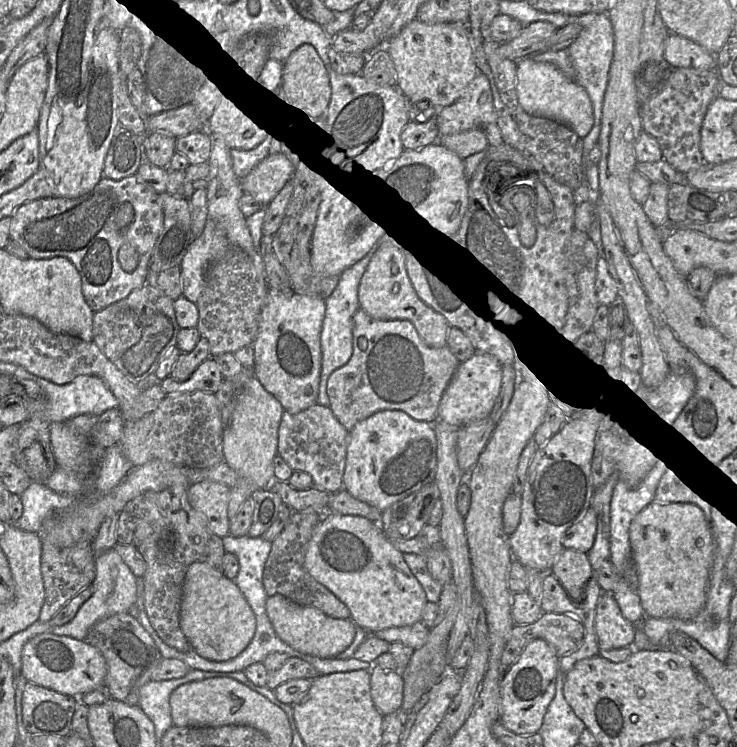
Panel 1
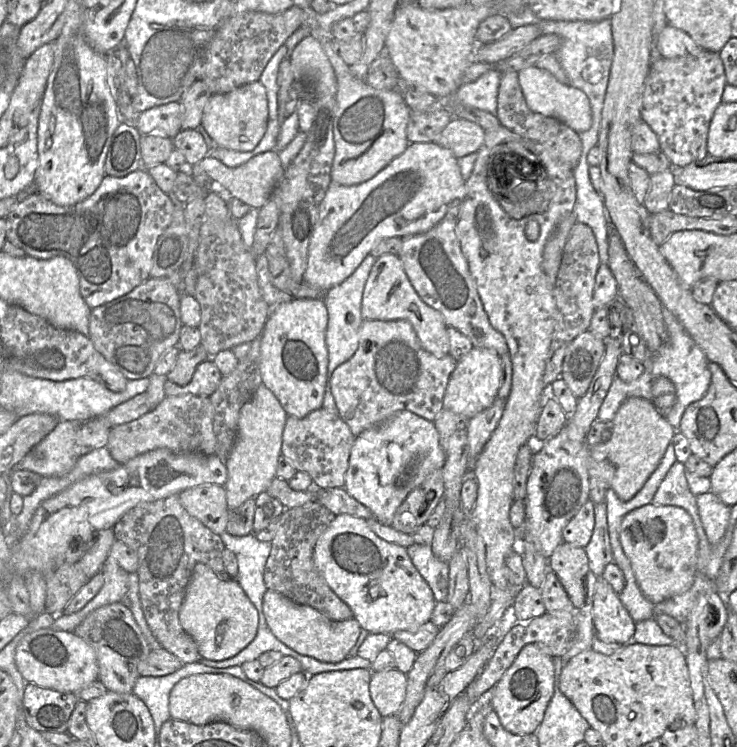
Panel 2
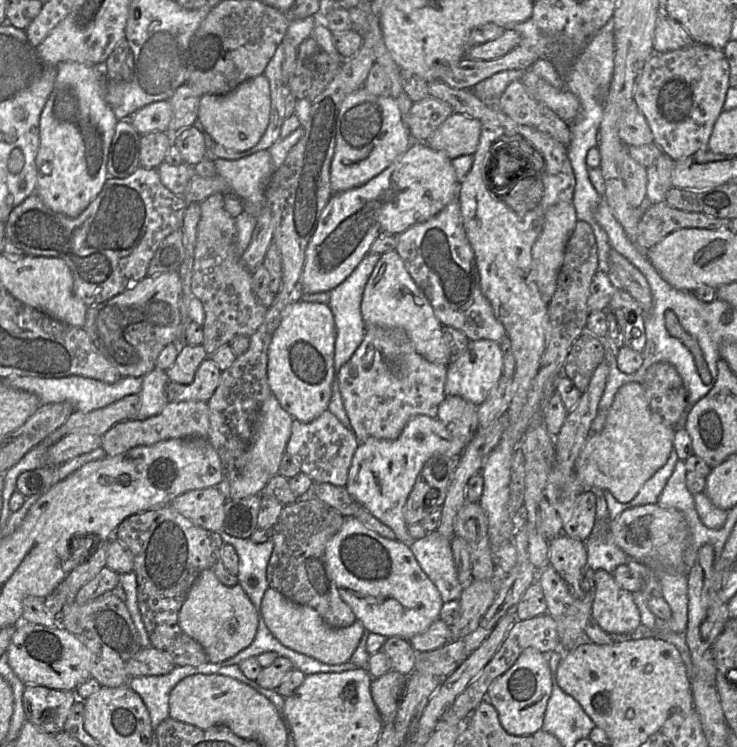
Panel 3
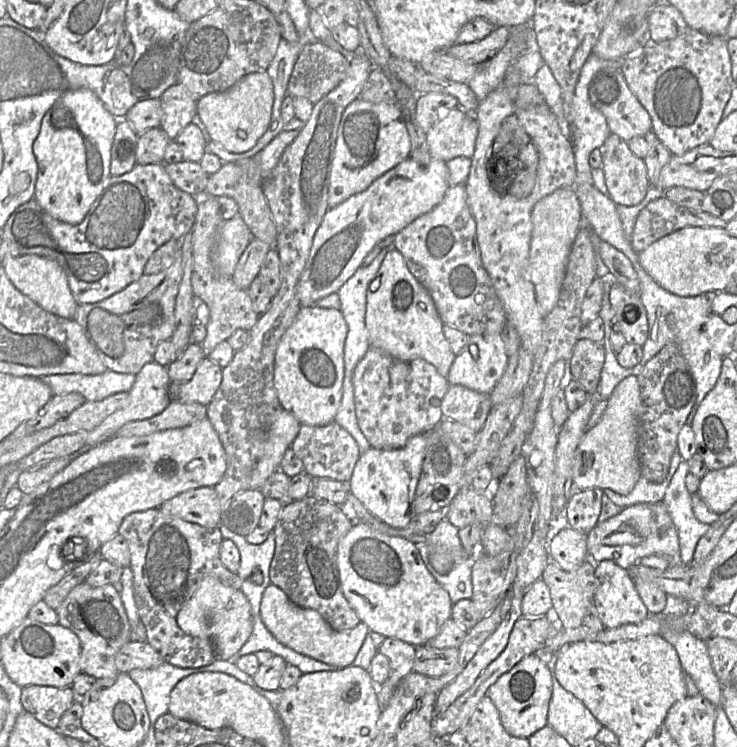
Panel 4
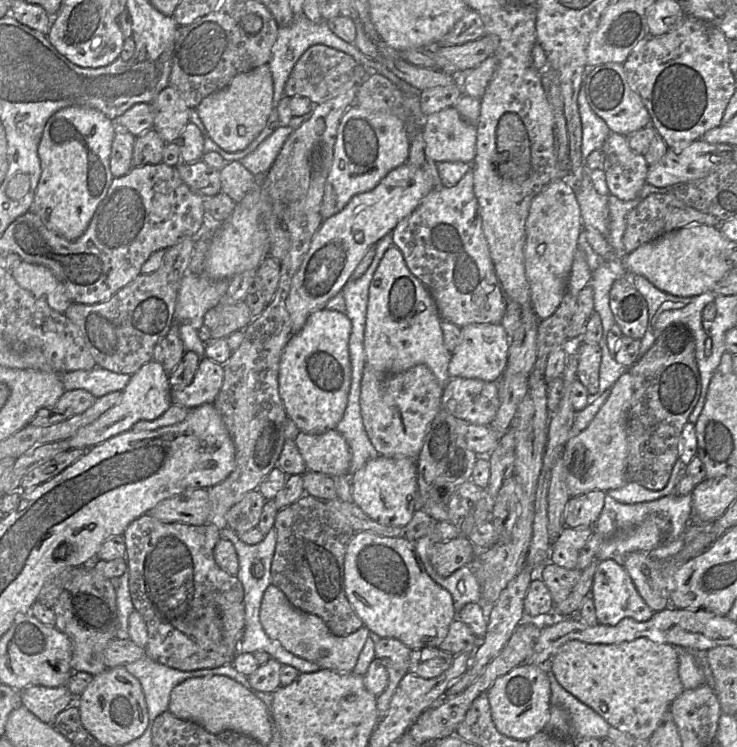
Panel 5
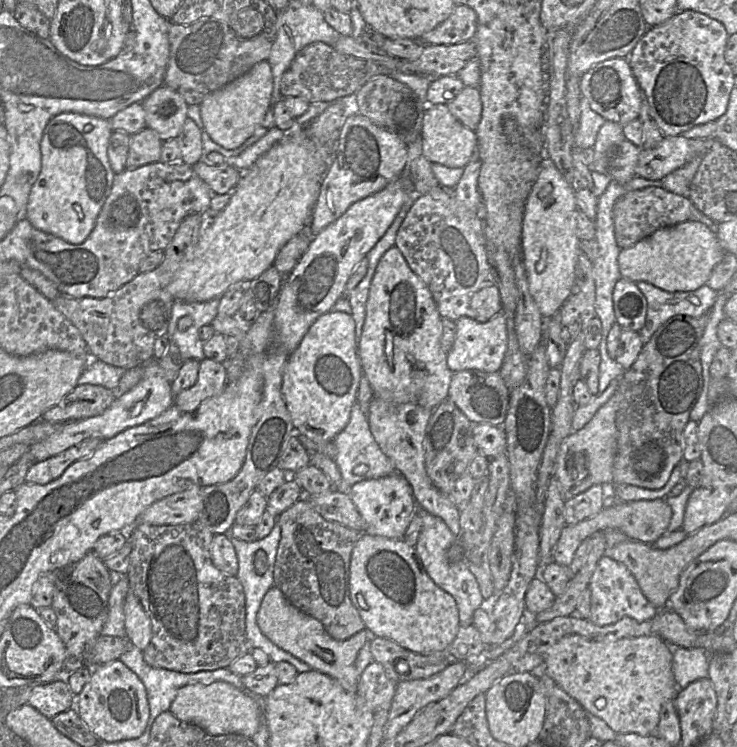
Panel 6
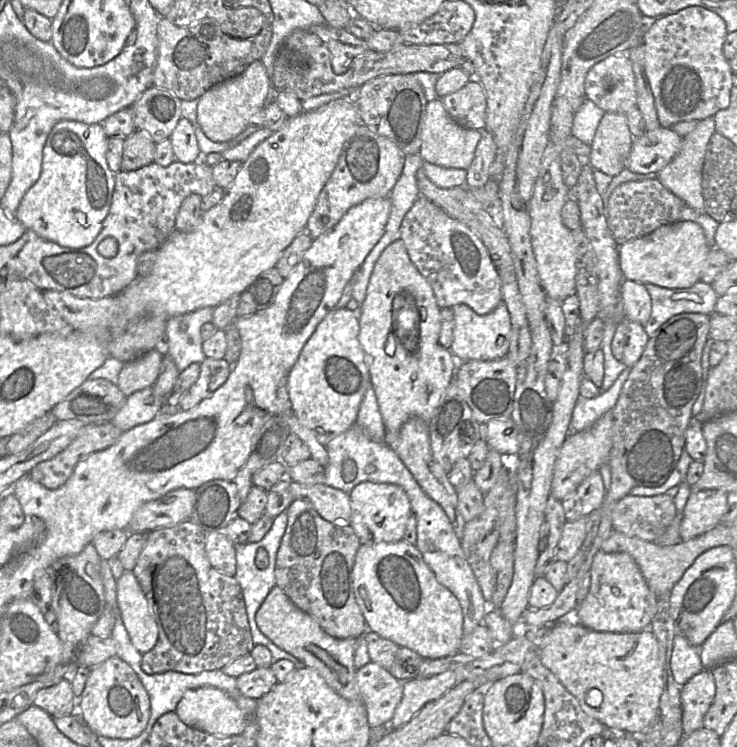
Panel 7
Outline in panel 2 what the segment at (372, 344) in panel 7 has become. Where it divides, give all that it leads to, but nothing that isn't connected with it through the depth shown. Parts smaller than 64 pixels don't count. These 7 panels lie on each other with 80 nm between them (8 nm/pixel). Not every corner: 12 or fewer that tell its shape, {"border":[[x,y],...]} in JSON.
{"border":[[398,255],[376,259],[366,320],[407,320],[421,346],[449,354],[442,314],[419,297]]}

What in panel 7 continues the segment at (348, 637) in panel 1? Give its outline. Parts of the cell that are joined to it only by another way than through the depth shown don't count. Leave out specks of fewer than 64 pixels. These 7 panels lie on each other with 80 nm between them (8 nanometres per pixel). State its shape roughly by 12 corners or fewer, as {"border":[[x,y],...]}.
{"border":[[277,585],[255,620],[268,639],[362,703],[357,638],[329,636]]}

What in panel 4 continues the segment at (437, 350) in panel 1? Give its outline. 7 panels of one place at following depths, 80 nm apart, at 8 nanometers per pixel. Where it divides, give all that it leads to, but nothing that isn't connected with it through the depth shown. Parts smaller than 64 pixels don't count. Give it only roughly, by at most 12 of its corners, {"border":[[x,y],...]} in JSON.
{"border":[[370,346],[353,371],[372,448],[444,419],[449,383],[424,359]]}

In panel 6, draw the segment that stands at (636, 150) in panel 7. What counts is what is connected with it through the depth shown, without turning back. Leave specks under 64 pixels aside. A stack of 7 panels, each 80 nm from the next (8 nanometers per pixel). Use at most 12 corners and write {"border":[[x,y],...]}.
{"border":[[663,137],[641,148],[637,176],[662,180],[715,138]]}

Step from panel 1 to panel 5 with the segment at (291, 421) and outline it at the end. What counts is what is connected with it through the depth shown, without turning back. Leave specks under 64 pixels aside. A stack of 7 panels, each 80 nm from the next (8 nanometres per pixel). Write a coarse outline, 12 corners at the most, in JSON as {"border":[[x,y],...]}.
{"border":[[336,429],[301,431],[294,442],[308,471],[348,476],[351,451]]}

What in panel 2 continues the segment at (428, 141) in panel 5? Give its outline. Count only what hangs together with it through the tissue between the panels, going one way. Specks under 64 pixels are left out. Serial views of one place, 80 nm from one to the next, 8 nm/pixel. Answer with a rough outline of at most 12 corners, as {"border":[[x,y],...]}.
{"border":[[453,116],[436,143],[458,159],[477,152],[485,130]]}

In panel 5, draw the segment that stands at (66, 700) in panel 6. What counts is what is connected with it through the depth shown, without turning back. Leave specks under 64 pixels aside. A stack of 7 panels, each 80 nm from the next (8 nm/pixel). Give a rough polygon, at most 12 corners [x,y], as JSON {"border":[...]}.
{"border":[[67,685],[30,686],[21,705],[46,724],[70,706]]}

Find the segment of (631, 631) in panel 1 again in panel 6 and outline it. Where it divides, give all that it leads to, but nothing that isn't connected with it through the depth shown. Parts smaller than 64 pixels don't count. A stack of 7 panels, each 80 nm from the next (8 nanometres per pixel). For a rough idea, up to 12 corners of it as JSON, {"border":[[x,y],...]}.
{"border":[[606,555],[589,589],[589,621],[637,622],[659,611],[628,568]]}

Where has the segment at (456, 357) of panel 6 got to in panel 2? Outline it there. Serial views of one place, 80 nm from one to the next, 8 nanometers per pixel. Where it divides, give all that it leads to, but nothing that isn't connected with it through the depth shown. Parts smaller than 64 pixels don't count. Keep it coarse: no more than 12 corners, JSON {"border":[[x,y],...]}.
{"border":[[473,347],[457,361],[443,408],[467,419],[490,407],[501,358]]}

